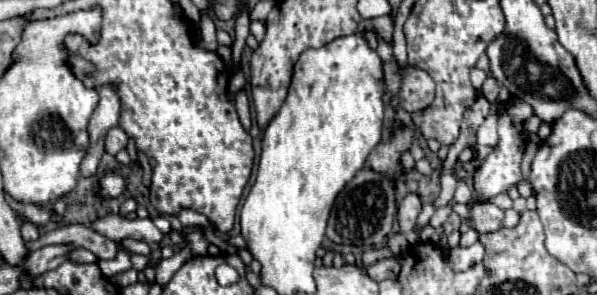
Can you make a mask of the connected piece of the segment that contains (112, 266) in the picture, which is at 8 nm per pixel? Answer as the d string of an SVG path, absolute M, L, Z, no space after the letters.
M119 250L117 258L113 258L113 260L99 260L99 268L101 268L101 272L107 278L113 278L115 274L121 274L121 272L129 270L131 268L131 260L129 260L129 256L123 250Z

